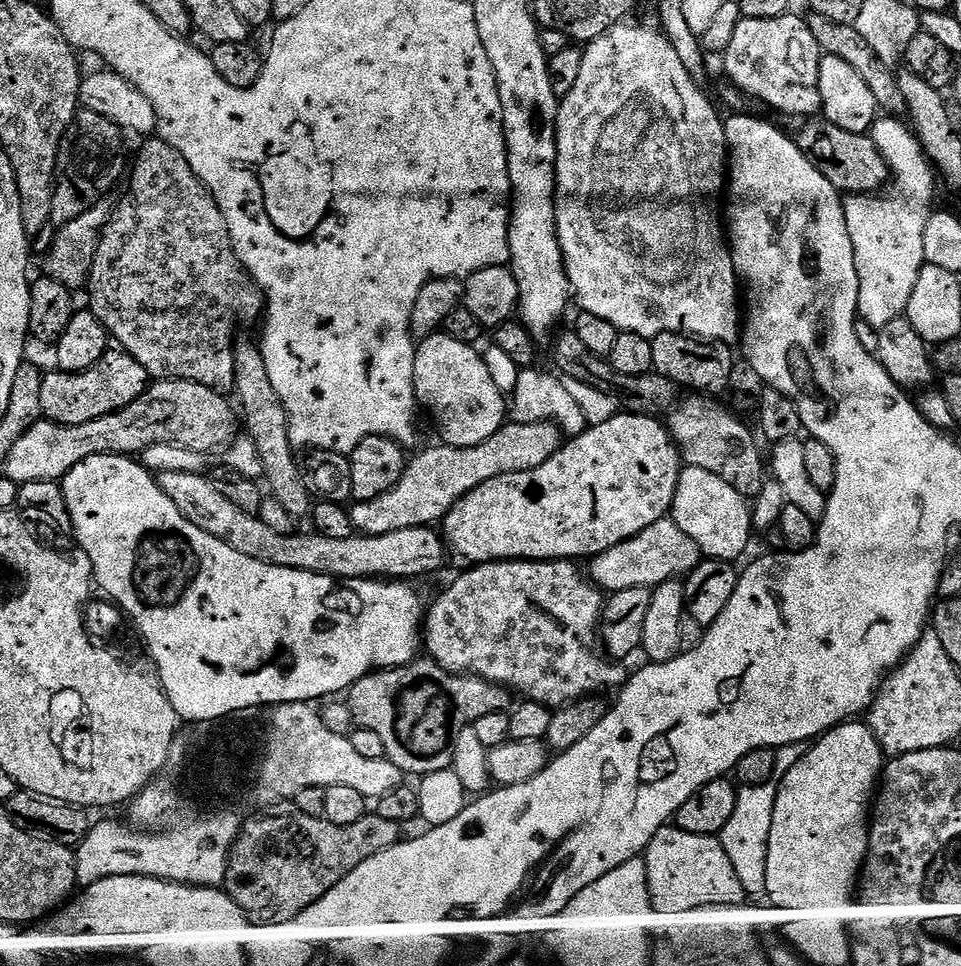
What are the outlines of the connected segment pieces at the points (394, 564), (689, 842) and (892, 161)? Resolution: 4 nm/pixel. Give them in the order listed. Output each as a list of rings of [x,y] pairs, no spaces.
[[[170,470],[159,473],[158,479],[161,490],[186,518],[190,518],[190,522],[214,534],[214,538],[226,542],[226,546],[234,546],[234,550],[247,554],[249,558],[258,558],[258,562],[266,562],[270,566],[286,566],[290,570],[332,576],[336,580],[395,578],[404,582],[412,578],[408,576],[428,576],[438,571],[444,559],[450,556],[443,535],[432,526],[394,530],[394,534],[381,536],[357,534],[350,538],[326,538],[315,534],[300,536],[296,532],[277,534],[259,516],[246,514],[234,506],[234,502],[228,501],[207,475]]]
[[[666,826],[654,834],[642,859],[646,866],[652,910],[657,917],[675,918],[702,906],[745,903],[742,882],[738,882],[738,874],[715,836],[686,834],[678,827]]]
[[[900,118],[877,119],[870,135],[886,158],[894,184],[896,180],[896,196],[873,194],[847,197],[844,200],[844,217],[846,230],[850,230],[850,242],[854,246],[854,266],[858,270],[856,311],[859,319],[880,329],[886,326],[886,322],[894,322],[894,318],[905,315],[919,272],[925,266],[922,234],[926,234],[926,222],[933,207],[932,187],[937,177],[924,147],[905,121],[903,124]]]

